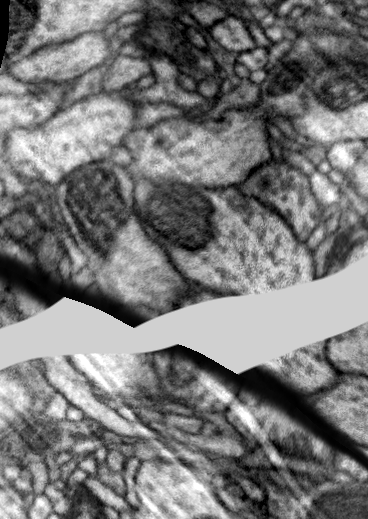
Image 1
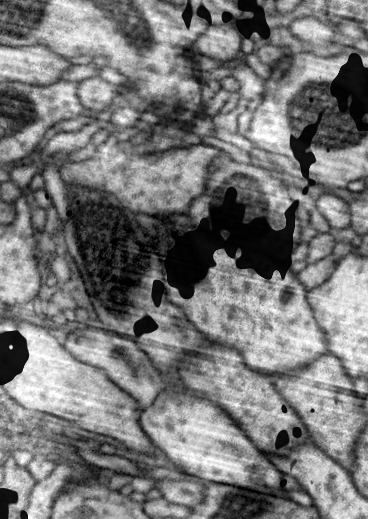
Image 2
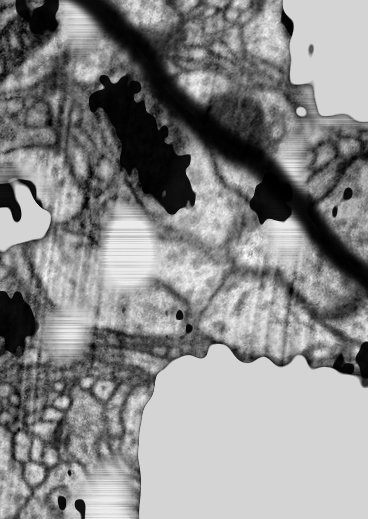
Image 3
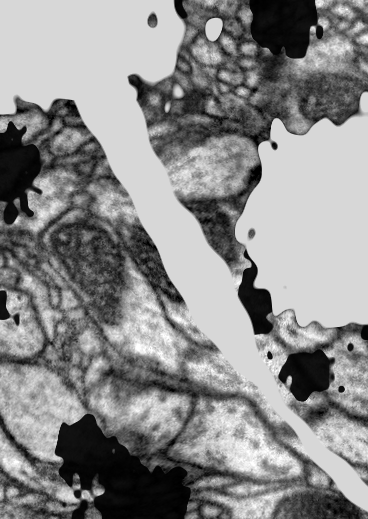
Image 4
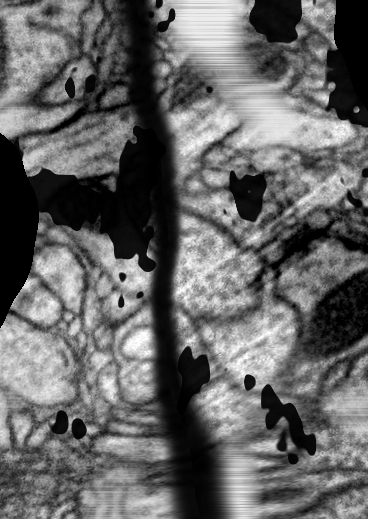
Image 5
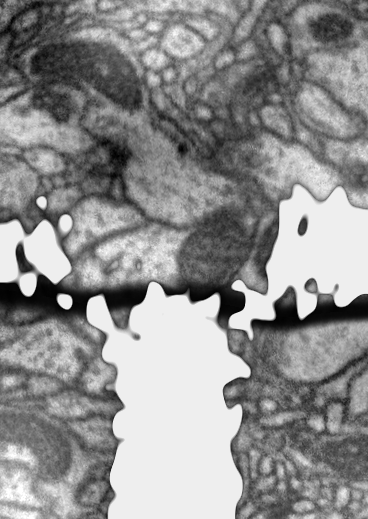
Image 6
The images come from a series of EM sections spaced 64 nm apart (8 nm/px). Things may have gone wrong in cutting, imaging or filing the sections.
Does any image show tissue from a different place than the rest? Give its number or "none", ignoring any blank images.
none

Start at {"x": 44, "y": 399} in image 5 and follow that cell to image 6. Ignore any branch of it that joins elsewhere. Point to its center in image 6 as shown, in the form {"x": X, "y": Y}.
{"x": 317, "y": 342}

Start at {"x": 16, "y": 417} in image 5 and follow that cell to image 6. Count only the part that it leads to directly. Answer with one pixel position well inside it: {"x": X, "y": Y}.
{"x": 334, "y": 414}

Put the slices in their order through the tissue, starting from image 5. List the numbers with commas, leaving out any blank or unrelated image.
5, 6, 1, 4, 3, 2

